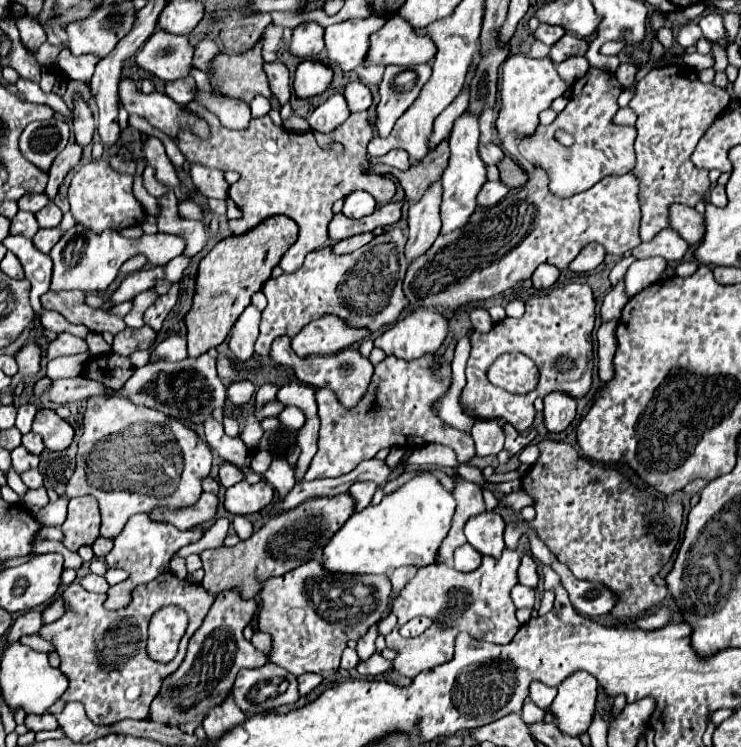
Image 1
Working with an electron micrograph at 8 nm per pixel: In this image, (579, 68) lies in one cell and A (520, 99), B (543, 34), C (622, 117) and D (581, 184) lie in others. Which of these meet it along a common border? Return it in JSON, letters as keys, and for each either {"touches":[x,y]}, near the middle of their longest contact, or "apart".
{"A":{"touches":[561,77]},"B":"apart","C":"apart","D":{"touches":[582,76]}}

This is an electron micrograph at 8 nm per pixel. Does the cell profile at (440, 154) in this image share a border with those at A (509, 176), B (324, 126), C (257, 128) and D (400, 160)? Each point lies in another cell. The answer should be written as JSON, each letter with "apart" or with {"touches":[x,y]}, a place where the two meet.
{"A":"apart","B":"apart","C":{"touches":[382,174]},"D":{"touches":[391,166]}}

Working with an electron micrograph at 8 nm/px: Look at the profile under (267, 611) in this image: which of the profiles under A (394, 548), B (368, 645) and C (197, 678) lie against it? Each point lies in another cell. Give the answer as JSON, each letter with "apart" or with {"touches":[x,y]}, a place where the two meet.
{"A":{"touches":[324,567]},"B":{"touches":[363,633]},"C":{"touches":[258,608]}}

